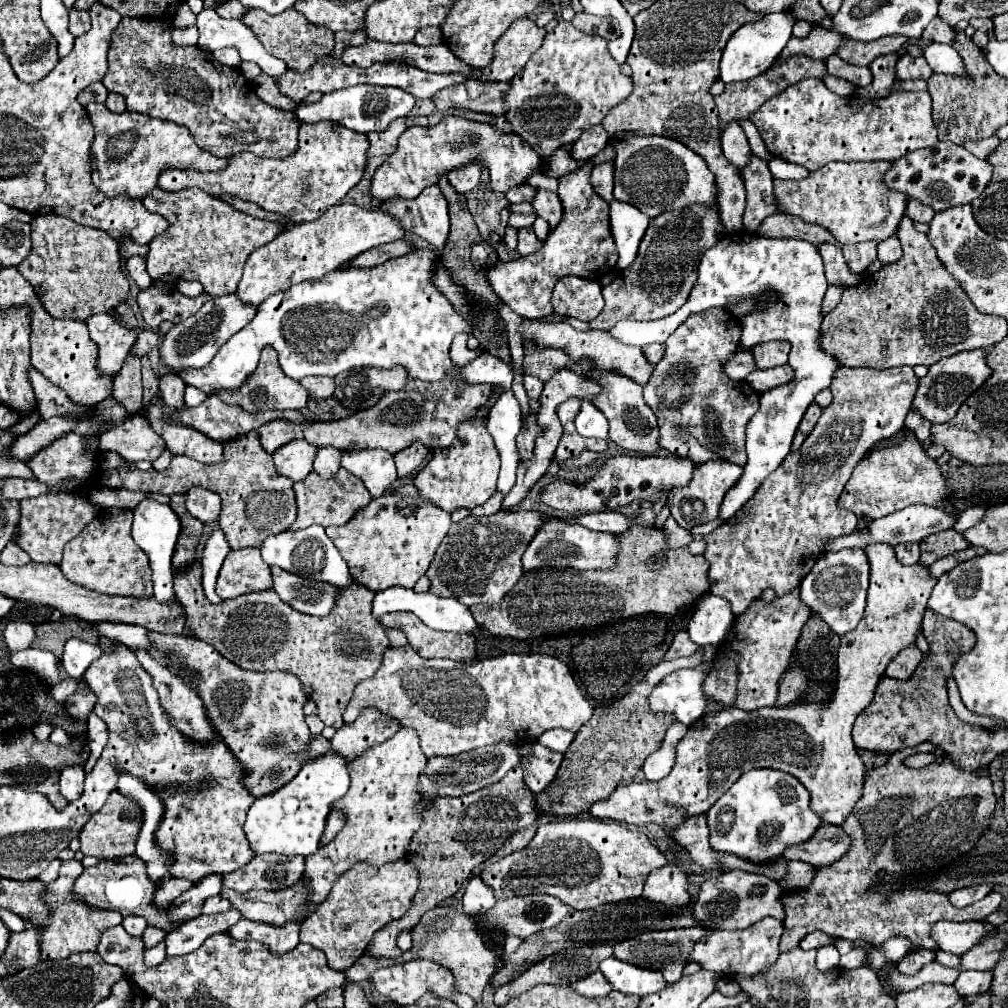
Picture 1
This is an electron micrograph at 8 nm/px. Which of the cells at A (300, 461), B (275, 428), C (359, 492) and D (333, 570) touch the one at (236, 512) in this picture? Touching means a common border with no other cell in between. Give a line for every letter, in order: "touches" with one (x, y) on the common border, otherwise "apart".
A: touches (277, 471)
B: touches (261, 443)
C: touches (294, 492)
D: touches (273, 534)

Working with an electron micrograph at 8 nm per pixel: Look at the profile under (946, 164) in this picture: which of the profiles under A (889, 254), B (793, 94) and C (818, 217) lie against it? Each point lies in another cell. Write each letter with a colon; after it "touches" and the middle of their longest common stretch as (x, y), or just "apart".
A: apart
B: touches (915, 150)
C: touches (892, 188)

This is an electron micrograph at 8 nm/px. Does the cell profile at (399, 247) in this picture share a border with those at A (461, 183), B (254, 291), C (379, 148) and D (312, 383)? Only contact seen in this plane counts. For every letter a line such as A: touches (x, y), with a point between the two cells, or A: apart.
A: apart
B: touches (372, 248)
C: apart
D: apart

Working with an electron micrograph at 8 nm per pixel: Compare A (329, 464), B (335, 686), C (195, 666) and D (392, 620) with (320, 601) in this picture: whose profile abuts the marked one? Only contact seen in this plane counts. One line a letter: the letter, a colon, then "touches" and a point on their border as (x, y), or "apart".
A: apart
B: touches (304, 612)
C: apart
D: apart

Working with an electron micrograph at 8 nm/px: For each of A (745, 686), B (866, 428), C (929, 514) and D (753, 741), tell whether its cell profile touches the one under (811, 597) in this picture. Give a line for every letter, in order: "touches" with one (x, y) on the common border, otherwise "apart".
A: touches (802, 600)
B: touches (810, 570)
C: touches (843, 548)
D: touches (866, 593)

